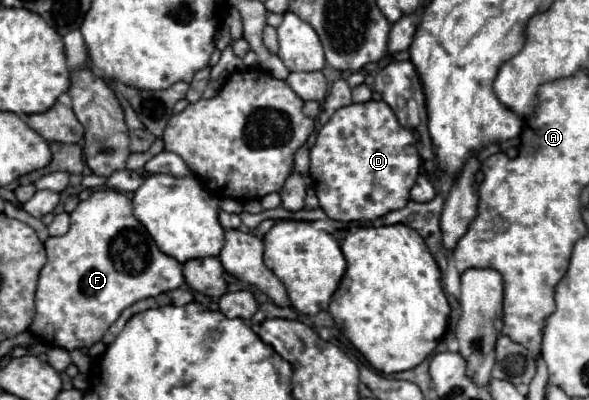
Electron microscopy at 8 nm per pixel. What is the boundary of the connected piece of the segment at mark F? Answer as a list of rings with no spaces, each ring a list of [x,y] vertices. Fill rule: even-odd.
[[[114,189],[94,191],[86,201],[80,201],[70,213],[70,231],[62,237],[50,237],[44,245],[48,261],[40,271],[36,289],[36,317],[28,331],[38,341],[52,347],[62,347],[66,351],[98,343],[126,307],[140,299],[178,289],[184,283],[182,265],[174,257],[164,255],[152,243],[146,229],[132,215],[132,201]]]

